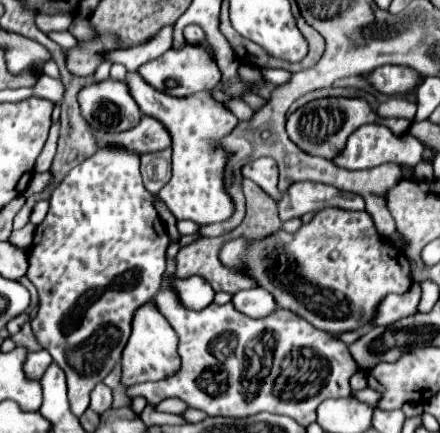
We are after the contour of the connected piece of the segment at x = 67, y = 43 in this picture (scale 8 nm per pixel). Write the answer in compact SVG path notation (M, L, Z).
M52 32L47 34L50 39L58 43L63 49L71 49L78 44L76 38L69 32Z

